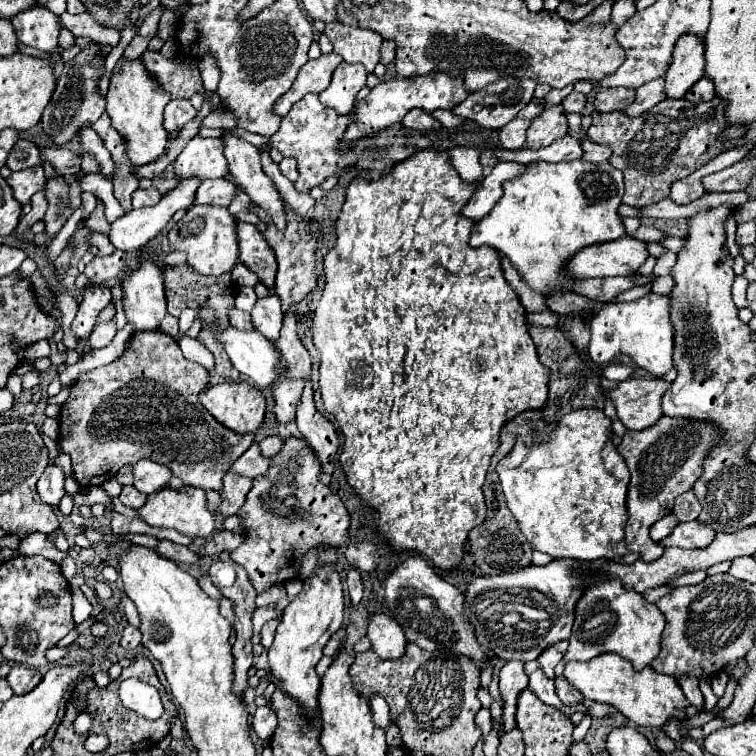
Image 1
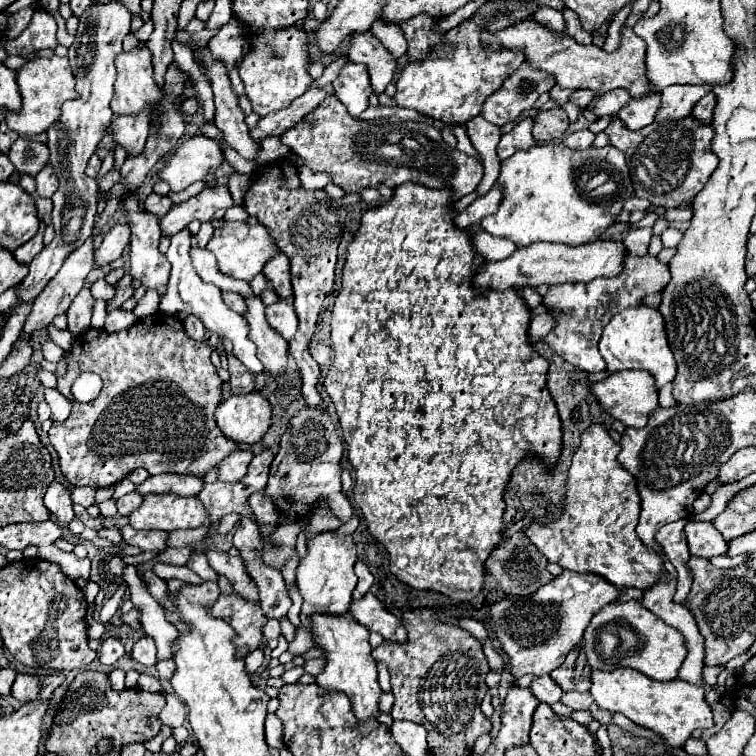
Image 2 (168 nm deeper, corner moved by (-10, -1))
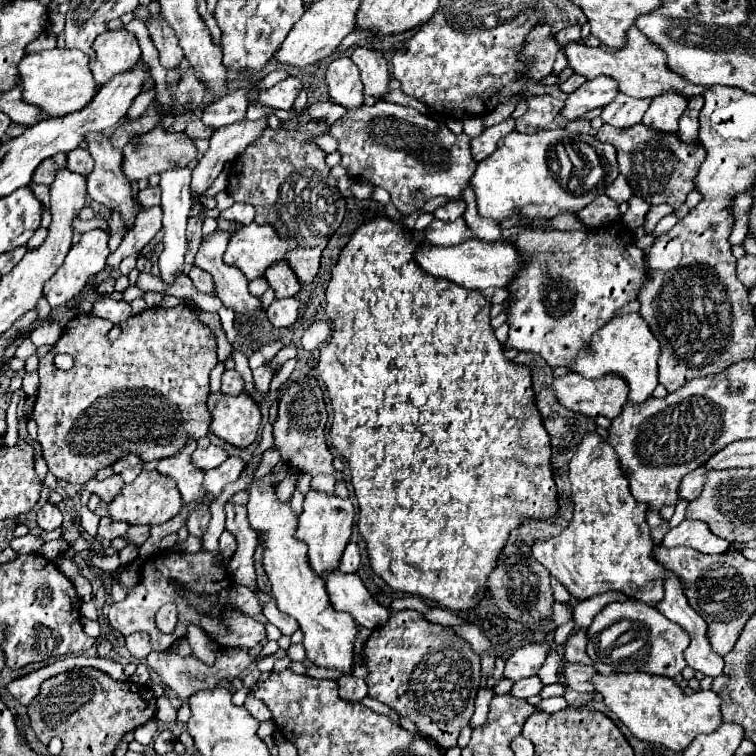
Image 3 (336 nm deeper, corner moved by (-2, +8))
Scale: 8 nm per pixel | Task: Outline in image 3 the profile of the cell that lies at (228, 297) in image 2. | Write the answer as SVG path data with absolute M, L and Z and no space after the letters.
M191 267L191 271L189 271L189 279L193 281L193 285L197 287L197 291L201 291L201 293L213 293L215 291L215 287L213 287L213 279L211 279L211 275L209 273L205 273L203 269L199 269L199 267Z

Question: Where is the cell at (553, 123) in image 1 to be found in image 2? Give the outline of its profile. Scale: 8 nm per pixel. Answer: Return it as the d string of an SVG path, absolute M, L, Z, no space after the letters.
M551 108L551 110L541 110L535 118L533 126L533 138L541 144L547 144L549 140L559 140L563 132L567 130L569 120L563 112L563 108Z

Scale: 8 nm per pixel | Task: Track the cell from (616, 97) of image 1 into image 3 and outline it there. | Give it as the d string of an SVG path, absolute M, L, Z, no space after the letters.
M597 77L585 81L575 93L571 93L565 99L565 107L561 109L561 115L567 121L575 121L591 109L607 107L617 97L617 93L619 93L619 85L611 77Z

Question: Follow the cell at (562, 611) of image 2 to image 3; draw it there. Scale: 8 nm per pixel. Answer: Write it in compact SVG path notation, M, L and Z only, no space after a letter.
M549 633L545 637L545 641L541 641L541 643L529 643L529 645L525 645L525 649L517 649L507 659L503 677L511 679L511 681L519 681L521 677L537 675L537 671L541 669L541 665L547 659L551 645L553 645L553 633Z

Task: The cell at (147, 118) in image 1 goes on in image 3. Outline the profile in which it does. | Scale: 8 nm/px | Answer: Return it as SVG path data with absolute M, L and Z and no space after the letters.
M115 29L101 33L93 41L95 57L89 61L89 69L99 85L115 77L115 73L123 73L141 57L141 49L137 37L125 29Z

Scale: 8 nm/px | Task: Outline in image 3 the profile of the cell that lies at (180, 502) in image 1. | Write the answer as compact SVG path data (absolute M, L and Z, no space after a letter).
M153 469L153 471L141 471L133 483L127 483L123 487L123 493L119 493L119 497L115 497L115 501L107 505L107 511L111 519L129 525L159 525L173 519L181 511L181 507L183 501L175 481L165 475L159 475L159 471Z

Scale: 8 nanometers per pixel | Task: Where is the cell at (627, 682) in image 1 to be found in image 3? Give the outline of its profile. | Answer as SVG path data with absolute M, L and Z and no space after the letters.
M617 673L595 675L595 689L605 697L605 705L621 719L621 723L641 741L661 743L667 749L681 753L701 733L713 733L721 723L721 699L717 693L697 691L685 695L681 687L667 677L655 677L649 673Z

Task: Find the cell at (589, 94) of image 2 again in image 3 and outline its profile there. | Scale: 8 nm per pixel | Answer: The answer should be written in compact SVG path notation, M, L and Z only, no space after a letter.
M573 73L573 75L571 75L567 81L563 81L559 87L561 87L561 91L563 91L563 93L573 93L573 91L575 91L579 85L583 85L585 81L587 81L587 79L585 79L583 75Z

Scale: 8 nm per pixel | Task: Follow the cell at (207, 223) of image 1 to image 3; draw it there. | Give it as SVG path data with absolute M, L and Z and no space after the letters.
M245 225L237 231L227 245L223 261L235 265L243 275L253 281L265 275L265 269L275 261L285 261L287 243L271 229L271 225Z

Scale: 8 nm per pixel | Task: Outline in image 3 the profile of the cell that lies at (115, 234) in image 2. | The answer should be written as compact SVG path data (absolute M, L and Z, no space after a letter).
M93 229L89 233L83 233L79 243L69 249L65 263L43 287L43 297L53 309L63 305L63 301L75 297L85 287L89 275L103 271L105 259L109 255L107 241L109 235L105 231Z

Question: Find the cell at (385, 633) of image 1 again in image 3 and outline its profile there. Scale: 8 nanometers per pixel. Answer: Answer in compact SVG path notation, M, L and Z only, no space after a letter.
M335 569L327 573L325 585L327 585L327 595L331 605L337 611L351 613L351 617L359 627L377 629L379 625L389 621L389 611L369 595L359 575L355 573L351 575Z

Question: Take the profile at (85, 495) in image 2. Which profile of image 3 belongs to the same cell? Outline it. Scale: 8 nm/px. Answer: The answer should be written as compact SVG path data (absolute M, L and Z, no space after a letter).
M111 475L109 479L105 479L105 481L95 481L95 479L91 479L87 485L83 485L83 489L85 491L91 491L91 493L95 493L95 495L99 495L105 503L109 503L109 501L113 501L113 497L115 495L119 495L119 491L123 489L123 479L121 479L121 475Z

